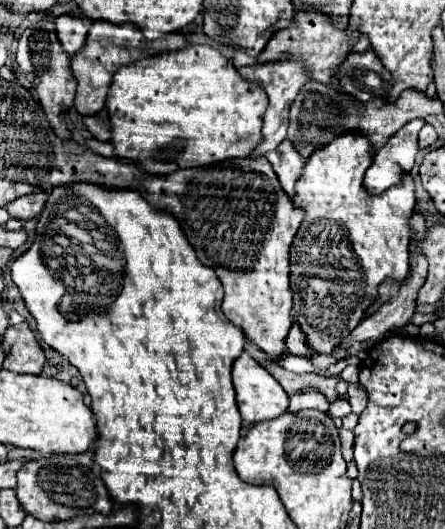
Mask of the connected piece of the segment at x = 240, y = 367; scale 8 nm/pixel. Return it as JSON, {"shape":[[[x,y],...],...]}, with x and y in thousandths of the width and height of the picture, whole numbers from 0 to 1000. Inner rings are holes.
{"shape":[[[548,665],[526,684],[526,692],[521,692],[521,722],[526,722],[526,737],[530,737],[535,775],[539,775],[539,783],[544,783],[544,790],[553,798],[562,798],[562,802],[593,798],[593,794],[625,790],[629,783],[643,779],[643,771],[647,771],[647,745],[562,669]]]}

